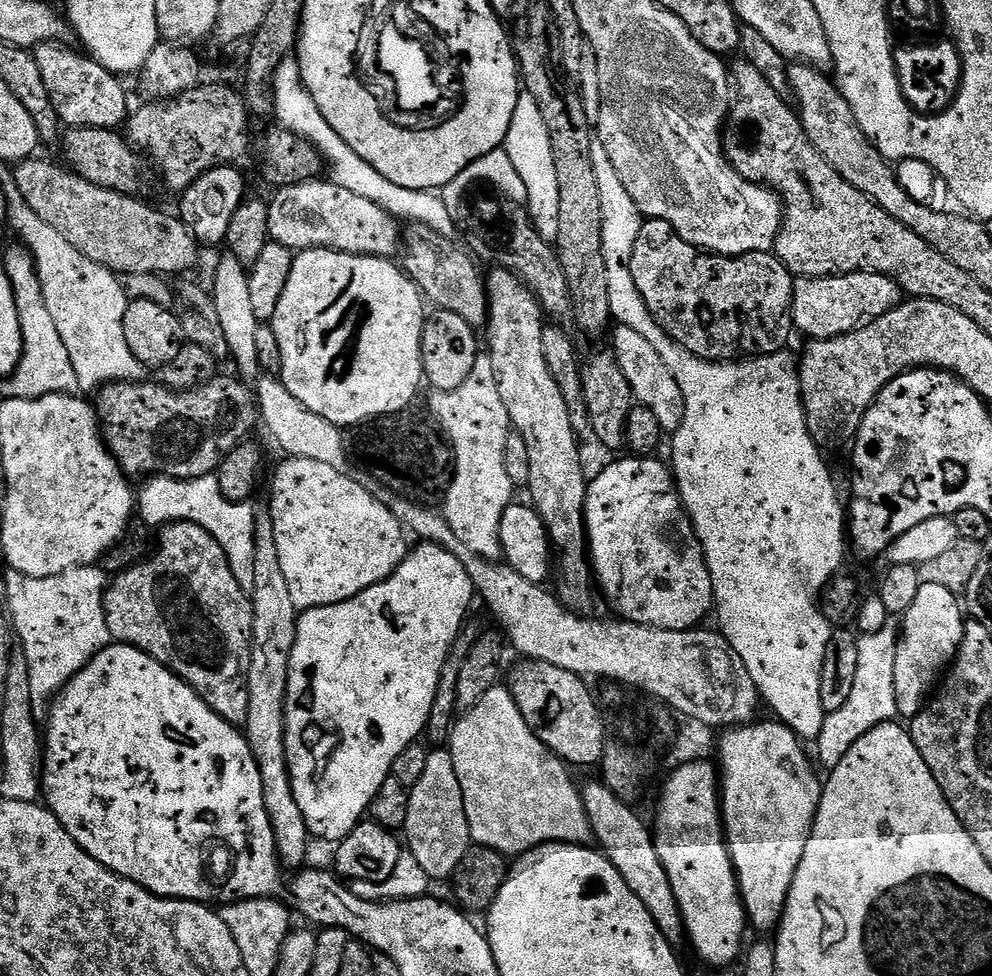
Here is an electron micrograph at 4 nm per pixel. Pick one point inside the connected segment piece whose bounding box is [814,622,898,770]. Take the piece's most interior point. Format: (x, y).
(872, 702)

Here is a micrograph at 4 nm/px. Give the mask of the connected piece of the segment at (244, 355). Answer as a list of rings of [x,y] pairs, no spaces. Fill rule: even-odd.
[[[224,254],[224,257],[216,264],[216,277],[212,280],[212,286],[210,285],[210,293],[214,300],[215,309],[218,310],[216,325],[222,330],[224,340],[228,343],[228,356],[236,363],[237,370],[235,369],[235,371],[245,381],[252,382],[262,372],[257,345],[257,335],[262,320],[254,310],[254,305],[250,299],[248,273],[246,265],[238,262],[238,258]]]

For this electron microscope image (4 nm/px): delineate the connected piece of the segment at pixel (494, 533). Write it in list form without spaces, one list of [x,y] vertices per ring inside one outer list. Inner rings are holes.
[[[481,354],[474,362],[474,370],[458,390],[433,391],[431,415],[442,423],[443,431],[450,441],[454,455],[452,485],[442,501],[442,511],[450,530],[458,534],[474,554],[489,562],[501,559],[500,527],[502,514],[506,514],[514,500],[514,489],[506,475],[506,438],[510,425],[502,394],[498,394],[498,378],[494,378],[494,362]]]

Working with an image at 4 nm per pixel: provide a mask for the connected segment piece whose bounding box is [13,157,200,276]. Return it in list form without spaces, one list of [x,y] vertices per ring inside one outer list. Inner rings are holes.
[[[29,157],[15,165],[13,176],[19,194],[42,222],[57,230],[70,246],[74,246],[79,253],[85,254],[86,258],[106,266],[119,276],[146,273],[171,276],[170,274],[182,274],[193,268],[200,246],[179,217],[164,214],[142,202],[143,199],[139,197],[98,187],[97,184],[82,179],[65,167],[60,168],[52,162],[40,159]]]

